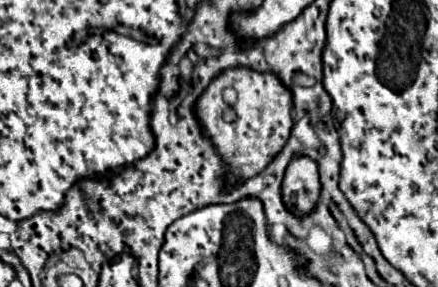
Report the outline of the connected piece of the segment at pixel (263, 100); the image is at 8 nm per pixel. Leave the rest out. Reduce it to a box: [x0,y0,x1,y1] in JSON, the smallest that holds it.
[197,67,293,181]

